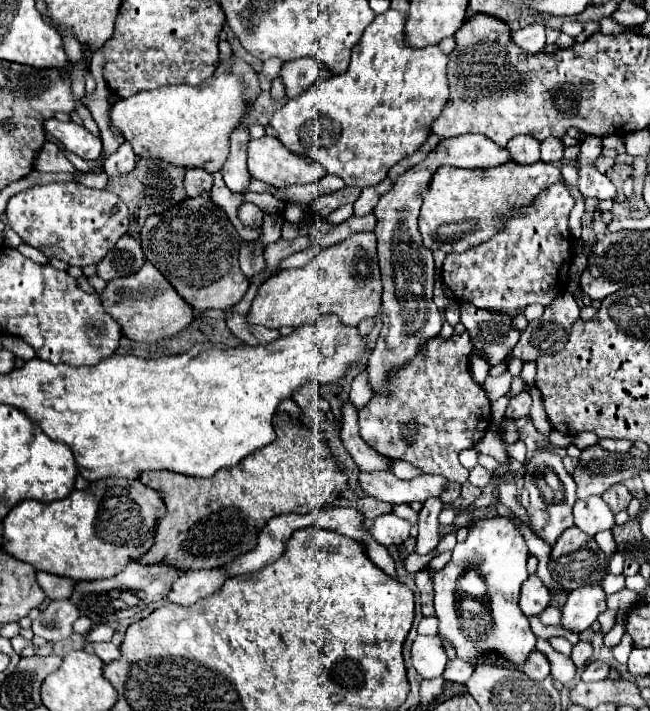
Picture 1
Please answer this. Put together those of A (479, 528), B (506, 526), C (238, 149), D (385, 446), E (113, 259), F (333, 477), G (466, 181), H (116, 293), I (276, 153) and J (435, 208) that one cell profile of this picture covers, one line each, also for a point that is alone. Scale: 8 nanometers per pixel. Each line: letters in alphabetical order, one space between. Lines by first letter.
A B
C
D
E
F
G J
H
I

